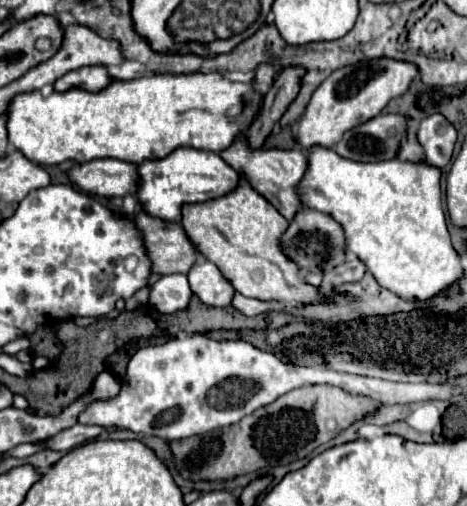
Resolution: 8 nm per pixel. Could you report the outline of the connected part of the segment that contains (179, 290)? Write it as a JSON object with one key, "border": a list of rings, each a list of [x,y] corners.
{"border":[[[173,273],[159,277],[159,281],[151,285],[149,303],[159,313],[175,313],[189,305],[191,295],[193,293],[187,285],[187,277],[183,273]]]}

